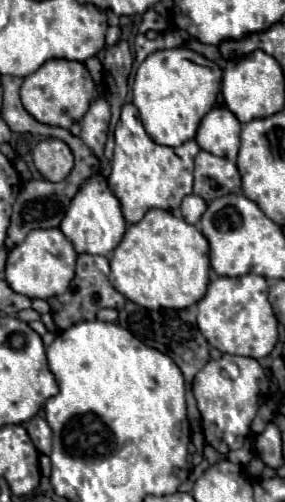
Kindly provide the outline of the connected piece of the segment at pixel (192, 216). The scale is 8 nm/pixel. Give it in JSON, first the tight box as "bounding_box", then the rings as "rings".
{"bounding_box":[181,194,207,224],"rings":[[[189,194],[189,196],[185,196],[185,200],[181,204],[181,214],[183,214],[184,220],[187,220],[189,224],[197,224],[201,214],[205,212],[205,208],[207,208],[205,200],[201,200],[195,194]]]}

